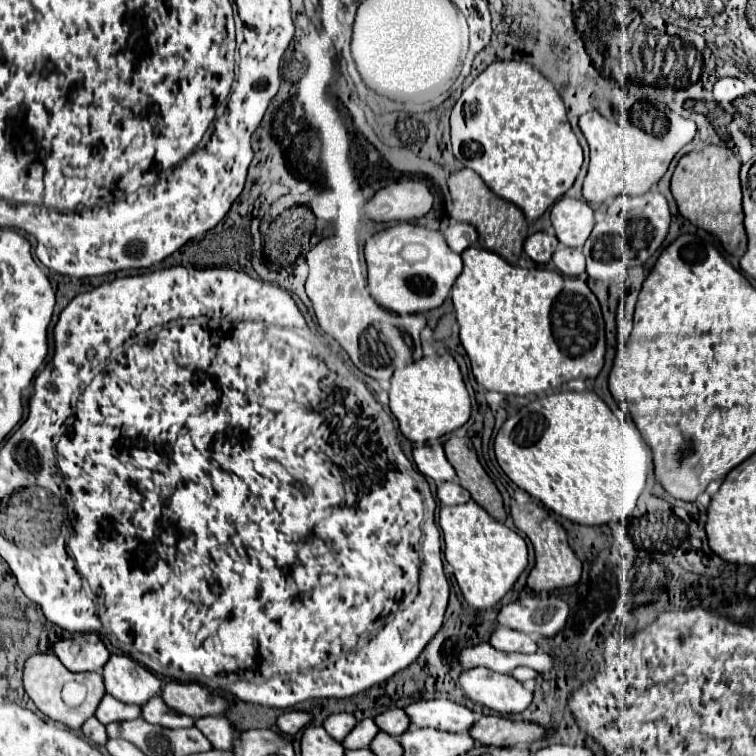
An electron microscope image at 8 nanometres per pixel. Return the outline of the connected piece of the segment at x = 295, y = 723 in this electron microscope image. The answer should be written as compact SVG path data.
M291 710L291 712L285 712L277 718L277 728L285 734L297 734L299 730L303 730L309 724L309 720L311 720L311 714Z

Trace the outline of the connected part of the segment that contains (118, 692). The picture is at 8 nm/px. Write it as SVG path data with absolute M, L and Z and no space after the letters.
M111 654L103 666L105 692L125 704L145 704L161 690L161 680L125 654Z

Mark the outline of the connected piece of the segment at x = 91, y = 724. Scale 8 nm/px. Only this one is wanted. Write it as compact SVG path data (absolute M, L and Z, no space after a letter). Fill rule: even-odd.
M89 718L83 726L81 726L81 732L91 738L91 742L103 746L107 742L107 732L105 732L105 726L97 720L97 718Z

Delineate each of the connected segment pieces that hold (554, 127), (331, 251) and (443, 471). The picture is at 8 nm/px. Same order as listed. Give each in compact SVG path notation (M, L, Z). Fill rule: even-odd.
M519 60L493 62L463 90L451 112L451 144L455 158L465 168L475 170L499 198L515 202L531 220L539 218L573 186L583 164L583 150L569 126L559 92L539 70Z
M335 236L323 238L313 250L307 252L309 276L305 282L305 292L313 304L317 322L323 332L333 336L341 348L349 354L353 364L363 372L371 372L371 376L379 382L389 382L391 366L397 362L397 352L393 346L397 344L395 338L401 338L405 346L411 350L411 358L421 358L421 342L419 332L425 326L423 314L399 316L383 306L379 306L367 288L367 268L359 256L359 244L353 242L339 242Z
M439 442L417 446L413 450L413 462L423 476L435 482L457 482L457 474L449 460L445 458L443 444Z

